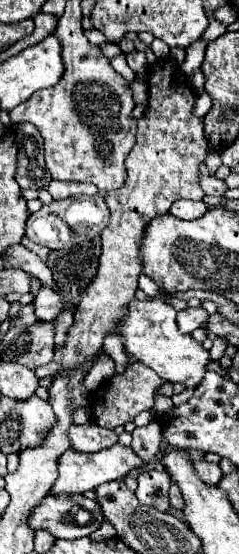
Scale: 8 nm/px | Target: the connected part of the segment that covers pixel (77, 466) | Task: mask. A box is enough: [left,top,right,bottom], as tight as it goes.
[51,443,145,493]

